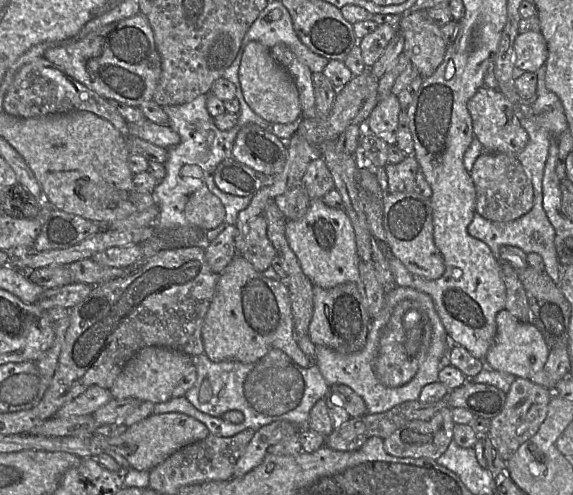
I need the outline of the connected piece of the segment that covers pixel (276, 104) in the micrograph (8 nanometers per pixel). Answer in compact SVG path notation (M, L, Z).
M249 42L242 54L239 66L239 83L243 97L252 111L271 123L293 123L301 116L297 86L290 74L270 54L270 49L260 42Z

